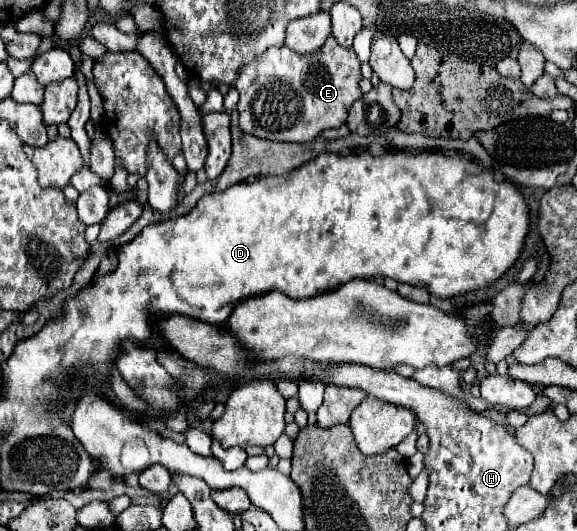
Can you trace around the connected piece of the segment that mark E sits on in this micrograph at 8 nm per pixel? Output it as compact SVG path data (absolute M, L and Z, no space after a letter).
M329 36L325 44L309 56L293 54L285 46L269 48L253 62L241 66L237 72L235 88L239 92L239 102L237 102L239 130L273 142L295 142L295 144L311 142L323 130L339 128L347 122L349 108L353 106L355 100L363 96L359 82L361 82L361 62L357 60L357 54L353 52L353 48L345 50L343 46L339 46L333 36Z

